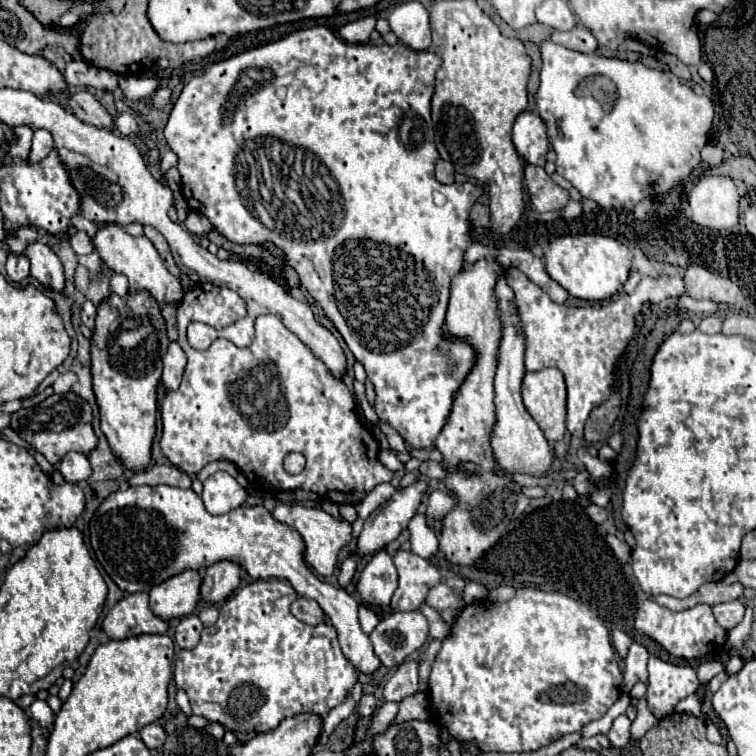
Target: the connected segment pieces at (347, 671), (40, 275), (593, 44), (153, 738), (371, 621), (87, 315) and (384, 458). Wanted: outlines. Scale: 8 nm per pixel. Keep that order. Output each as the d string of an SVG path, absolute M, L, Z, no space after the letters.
M259 579L259 581L253 581L253 583L247 583L243 587L239 587L219 609L219 619L215 625L211 627L205 627L203 633L201 633L201 641L197 647L193 649L181 649L179 655L177 655L177 661L175 661L175 683L179 689L183 689L191 703L201 703L199 709L205 709L205 707L215 707L219 705L221 709L227 711L227 705L229 705L229 697L231 697L231 729L233 731L245 731L245 733L251 733L251 735L259 735L259 733L265 733L265 731L271 731L275 729L285 717L291 717L291 715L297 715L297 713L317 713L317 715L327 715L333 707L341 705L345 701L345 695L347 691L357 683L357 671L355 667L343 657L341 649L339 649L339 643L337 643L337 633L333 629L333 625L317 625L317 627L311 627L299 619L295 619L289 611L293 599L297 599L297 591L283 579Z
M33 243L27 247L27 257L31 261L31 277L37 279L43 287L63 293L65 291L65 273L59 257L47 245Z
M575 25L571 31L553 31L551 41L581 53L593 53L597 49L597 39L583 25Z
M151 723L151 725L145 725L141 731L139 731L139 737L141 741L149 747L149 749L157 749L165 743L165 731L161 725L157 723Z
M361 605L361 607L359 607L359 623L361 623L361 627L363 627L363 633L365 633L365 635L371 635L371 631L377 627L379 619L377 619L377 615L375 615L371 609L367 609L365 605Z
M85 299L85 303L81 305L81 321L89 327L89 329L93 329L93 321L95 321L95 311L97 311L97 307L89 301L89 299Z
M383 449L383 451L379 453L379 461L381 461L387 469L391 469L391 471L399 471L399 469L403 467L403 463L397 459L397 455L395 455L391 449Z

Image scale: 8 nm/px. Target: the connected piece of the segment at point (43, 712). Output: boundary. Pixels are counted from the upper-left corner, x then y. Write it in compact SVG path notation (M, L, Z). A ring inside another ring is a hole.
M35 699L25 713L27 713L29 719L35 719L35 721L39 721L41 725L45 725L47 729L51 729L51 725L53 725L53 711L49 709L49 705L47 705L45 701Z

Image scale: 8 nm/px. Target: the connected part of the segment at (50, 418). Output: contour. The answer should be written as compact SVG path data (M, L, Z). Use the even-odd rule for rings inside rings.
M65 393L65 395L51 395L31 409L19 409L17 413L11 415L11 429L17 431L19 437L27 441L33 451L45 455L45 459L51 465L57 465L69 451L87 455L95 449L97 437L93 433L91 419L93 415L87 401L83 401L75 393Z

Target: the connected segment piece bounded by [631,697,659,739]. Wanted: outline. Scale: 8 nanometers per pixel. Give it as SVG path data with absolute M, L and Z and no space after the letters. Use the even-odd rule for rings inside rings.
M641 697L641 699L631 699L631 705L637 709L637 719L633 721L631 725L631 737L633 739L639 739L643 737L651 727L655 727L659 721L647 711L647 701Z

